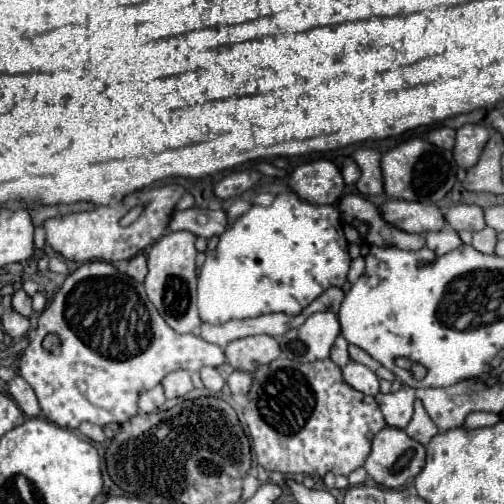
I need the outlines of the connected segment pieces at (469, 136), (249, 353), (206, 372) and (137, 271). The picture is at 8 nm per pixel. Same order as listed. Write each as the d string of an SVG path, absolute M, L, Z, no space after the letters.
M464 124L456 132L456 146L454 146L454 160L462 168L472 168L480 152L488 140L488 128L484 124Z
M246 336L246 338L230 342L224 352L226 352L226 360L228 360L228 364L232 368L254 372L258 366L276 360L280 356L280 346L278 346L278 342L272 336Z
M204 368L204 370L200 370L200 376L202 376L202 382L204 382L204 386L206 386L208 390L212 390L212 392L220 392L220 390L222 390L224 380L222 380L222 376L218 374L216 368Z
M138 254L130 260L128 264L128 276L132 276L136 282L144 282L146 274L148 274L148 262L146 262L146 256L144 254Z

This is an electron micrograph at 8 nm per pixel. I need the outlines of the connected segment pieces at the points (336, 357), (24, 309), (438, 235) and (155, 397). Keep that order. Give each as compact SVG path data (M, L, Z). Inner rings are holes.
M338 336L334 346L332 346L332 352L330 352L330 358L332 362L336 362L336 366L346 366L350 362L350 356L348 356L348 342L344 340L344 336Z
M16 290L12 296L12 308L16 312L20 312L22 316L30 316L32 314L32 298L24 290Z
M444 226L438 232L428 232L426 234L426 246L430 250L434 250L438 256L440 254L446 254L450 250L456 250L460 244L462 244L462 240L460 240L458 232L452 230L450 226Z
M156 386L156 388L146 390L144 394L140 394L140 398L138 398L138 410L140 412L154 412L154 410L158 410L164 404L164 400L166 398L164 398L162 388Z

